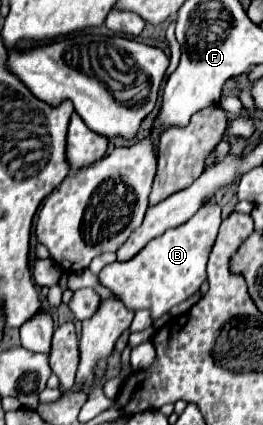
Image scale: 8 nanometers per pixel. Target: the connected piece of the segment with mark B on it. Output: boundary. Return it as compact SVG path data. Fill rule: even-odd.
M209 202L179 228L171 228L163 236L151 240L133 260L127 260L125 264L113 262L105 266L97 278L113 294L121 296L121 300L125 300L129 308L133 308L135 312L149 308L153 320L159 320L167 316L173 306L195 294L207 278L205 266L217 238L219 222L221 208L215 202Z

